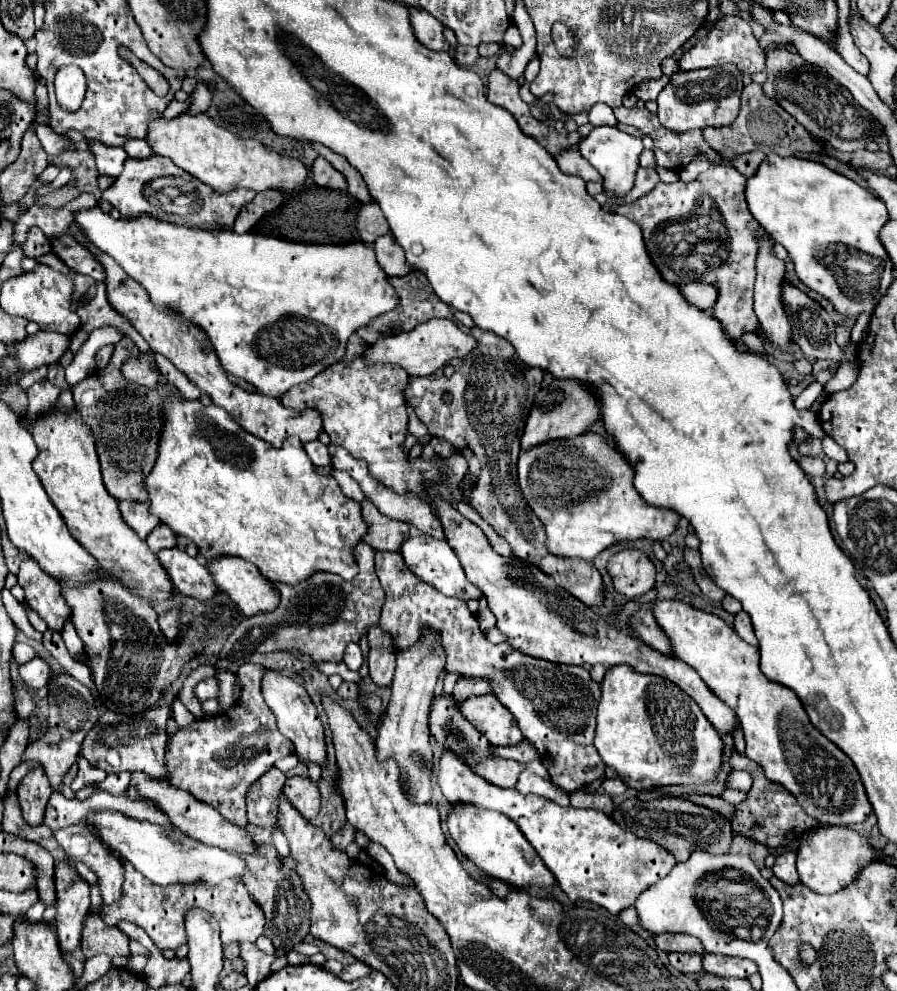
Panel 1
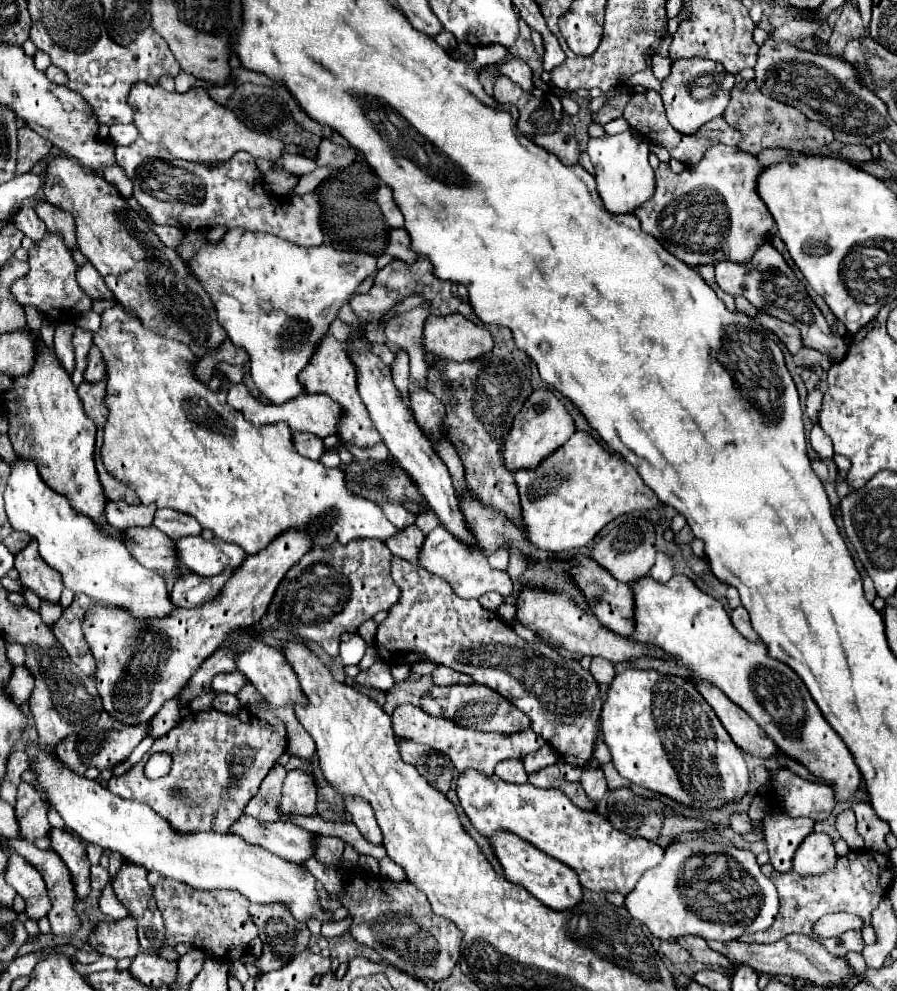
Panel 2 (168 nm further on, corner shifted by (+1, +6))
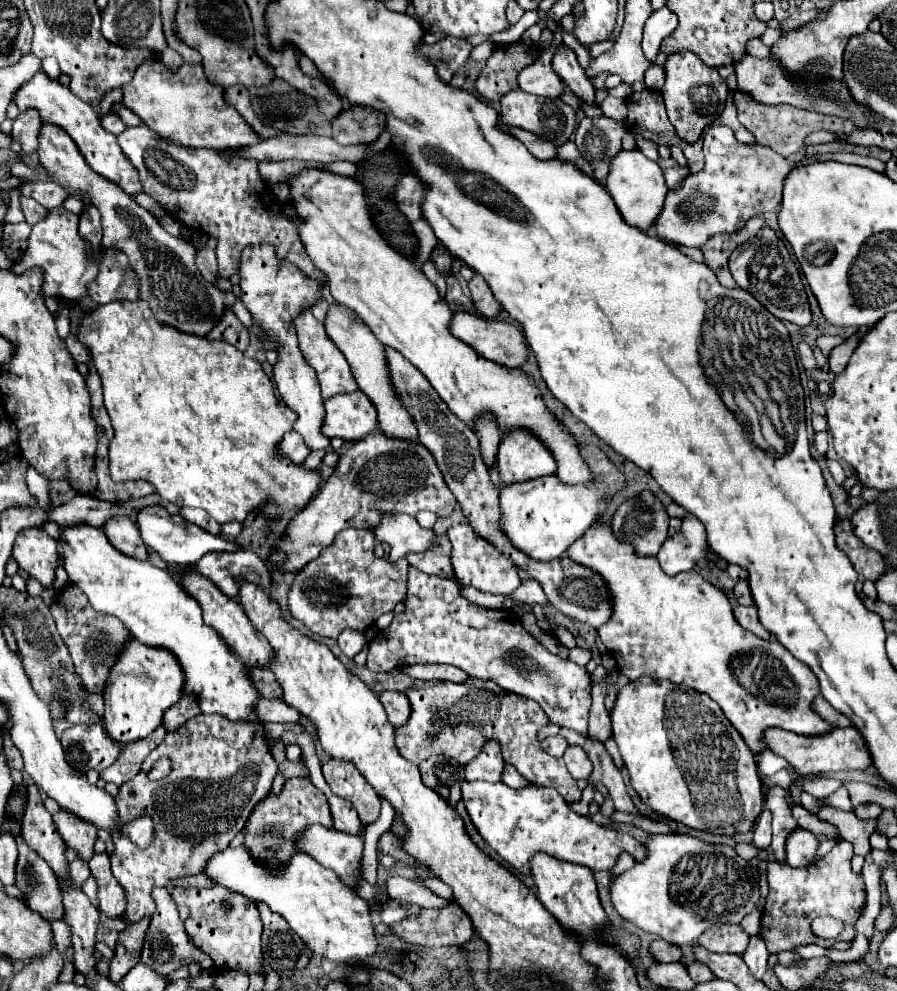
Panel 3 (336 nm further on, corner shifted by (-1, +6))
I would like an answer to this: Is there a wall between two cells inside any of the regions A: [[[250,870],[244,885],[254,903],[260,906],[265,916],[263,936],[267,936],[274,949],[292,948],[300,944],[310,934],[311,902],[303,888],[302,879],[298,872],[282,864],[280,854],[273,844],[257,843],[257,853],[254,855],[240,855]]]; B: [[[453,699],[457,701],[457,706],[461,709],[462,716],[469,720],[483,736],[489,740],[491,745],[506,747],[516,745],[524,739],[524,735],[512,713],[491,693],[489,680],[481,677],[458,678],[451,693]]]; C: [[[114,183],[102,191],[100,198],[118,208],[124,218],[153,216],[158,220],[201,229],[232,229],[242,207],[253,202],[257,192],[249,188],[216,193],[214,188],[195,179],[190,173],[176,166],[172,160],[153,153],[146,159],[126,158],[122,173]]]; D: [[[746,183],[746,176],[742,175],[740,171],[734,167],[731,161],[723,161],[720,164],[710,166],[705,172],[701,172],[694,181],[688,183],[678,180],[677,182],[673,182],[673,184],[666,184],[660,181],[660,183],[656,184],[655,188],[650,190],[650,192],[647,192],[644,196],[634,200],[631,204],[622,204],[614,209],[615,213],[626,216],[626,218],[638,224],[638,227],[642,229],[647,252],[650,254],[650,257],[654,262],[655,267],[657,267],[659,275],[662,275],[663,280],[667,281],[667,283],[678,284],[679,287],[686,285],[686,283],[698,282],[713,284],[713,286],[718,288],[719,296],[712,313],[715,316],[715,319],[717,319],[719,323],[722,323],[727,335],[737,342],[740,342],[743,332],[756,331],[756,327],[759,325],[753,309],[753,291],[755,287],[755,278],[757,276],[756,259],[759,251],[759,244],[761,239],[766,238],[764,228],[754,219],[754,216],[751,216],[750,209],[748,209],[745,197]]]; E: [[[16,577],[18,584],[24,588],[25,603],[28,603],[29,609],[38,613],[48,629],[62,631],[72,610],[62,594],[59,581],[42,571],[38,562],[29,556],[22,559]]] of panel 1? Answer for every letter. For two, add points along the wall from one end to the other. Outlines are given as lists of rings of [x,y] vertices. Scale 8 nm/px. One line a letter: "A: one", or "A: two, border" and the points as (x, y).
A: one
B: two, border (490, 693), (472, 695), (457, 703)
C: one
D: one
E: one

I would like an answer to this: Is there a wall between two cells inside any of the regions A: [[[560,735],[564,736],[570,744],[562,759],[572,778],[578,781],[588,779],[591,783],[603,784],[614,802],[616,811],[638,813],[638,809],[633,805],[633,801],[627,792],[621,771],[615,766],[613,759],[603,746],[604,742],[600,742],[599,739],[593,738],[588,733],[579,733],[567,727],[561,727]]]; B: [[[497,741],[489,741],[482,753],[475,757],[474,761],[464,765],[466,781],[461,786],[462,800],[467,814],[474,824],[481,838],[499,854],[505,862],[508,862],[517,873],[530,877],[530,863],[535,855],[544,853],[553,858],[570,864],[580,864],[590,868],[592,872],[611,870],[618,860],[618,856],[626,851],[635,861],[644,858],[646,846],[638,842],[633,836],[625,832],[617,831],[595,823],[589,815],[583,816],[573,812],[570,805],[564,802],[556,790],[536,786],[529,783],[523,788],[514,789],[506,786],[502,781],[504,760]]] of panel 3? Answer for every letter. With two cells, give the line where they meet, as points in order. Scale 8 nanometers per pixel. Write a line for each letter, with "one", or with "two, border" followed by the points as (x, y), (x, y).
A: two, border (570, 745), (578, 744), (588, 756), (592, 764), (592, 771), (588, 779)
B: two, border (466, 781), (484, 780), (501, 781)

